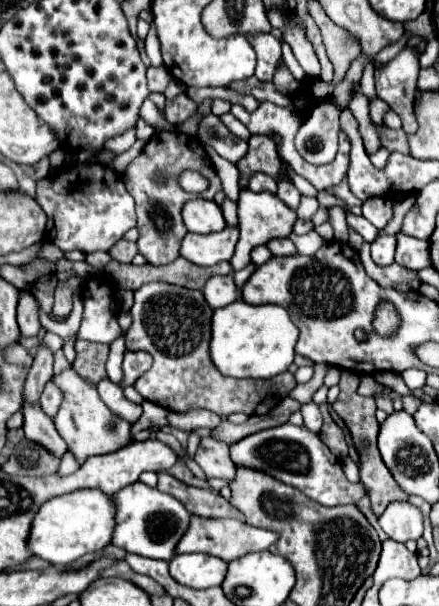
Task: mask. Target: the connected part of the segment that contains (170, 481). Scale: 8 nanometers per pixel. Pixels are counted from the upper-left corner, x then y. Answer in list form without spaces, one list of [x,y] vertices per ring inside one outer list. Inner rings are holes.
[[[168,472],[158,474],[156,488],[160,492],[166,492],[166,494],[178,498],[186,506],[186,510],[192,514],[198,514],[204,518],[240,518],[242,522],[246,520],[242,514],[238,514],[240,510],[234,510],[234,506],[230,506],[230,502],[226,498],[222,498],[220,492],[188,486],[188,484],[176,480],[174,476],[170,476]]]

